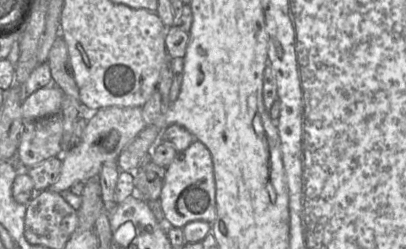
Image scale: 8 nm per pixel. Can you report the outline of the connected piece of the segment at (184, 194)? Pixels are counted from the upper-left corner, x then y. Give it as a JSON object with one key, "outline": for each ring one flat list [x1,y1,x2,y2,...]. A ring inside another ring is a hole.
{"outline":[[195,139,183,152,178,152,166,168,160,195,165,218,174,227,183,228,187,223,203,220,213,223,216,219,216,187,214,165,209,149]]}

